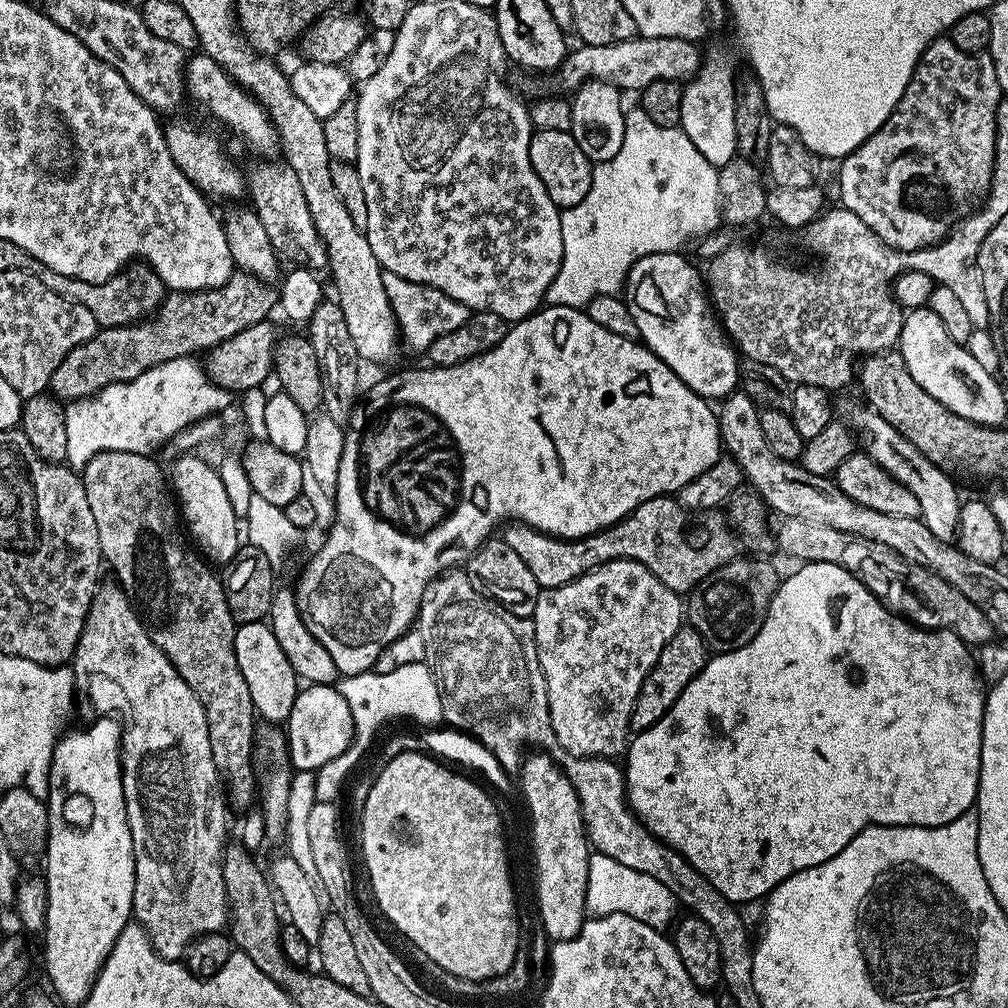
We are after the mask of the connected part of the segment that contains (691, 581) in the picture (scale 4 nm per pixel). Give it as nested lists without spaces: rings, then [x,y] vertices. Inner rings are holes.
[[[655,496],[642,502],[642,506],[635,508],[629,516],[623,516],[617,524],[612,524],[600,532],[583,536],[577,540],[562,540],[559,536],[548,536],[545,532],[531,528],[529,524],[519,522],[505,523],[502,528],[502,538],[506,542],[506,546],[510,546],[518,553],[518,558],[522,558],[522,562],[526,562],[530,574],[534,574],[534,582],[538,582],[538,586],[542,590],[566,586],[566,582],[574,582],[582,574],[593,572],[606,562],[633,560],[646,566],[646,570],[650,570],[650,574],[658,577],[670,590],[674,590],[678,594],[687,594],[697,588],[711,572],[718,570],[723,564],[729,564],[731,560],[737,559],[737,533],[729,527],[723,515],[714,515],[718,514],[705,515],[703,517],[705,520],[700,520],[697,524],[684,524],[686,511],[676,498]]]

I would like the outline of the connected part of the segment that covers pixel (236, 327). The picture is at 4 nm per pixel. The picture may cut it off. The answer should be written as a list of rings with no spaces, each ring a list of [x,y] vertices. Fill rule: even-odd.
[[[233,271],[232,277],[221,288],[207,288],[201,292],[169,291],[159,309],[147,319],[117,328],[100,328],[85,344],[74,346],[54,370],[50,385],[51,395],[61,402],[84,400],[106,386],[130,382],[138,374],[146,374],[159,364],[183,356],[195,357],[209,348],[234,338],[242,330],[265,323],[278,304],[275,287],[267,288],[263,279],[249,272]]]

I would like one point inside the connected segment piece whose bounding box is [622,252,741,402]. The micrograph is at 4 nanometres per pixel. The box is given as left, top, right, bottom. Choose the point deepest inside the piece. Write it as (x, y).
(666, 293)

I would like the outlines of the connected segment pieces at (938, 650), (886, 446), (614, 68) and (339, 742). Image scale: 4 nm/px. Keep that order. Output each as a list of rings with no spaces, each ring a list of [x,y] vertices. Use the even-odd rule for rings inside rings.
[[[826,562],[810,564],[801,563],[797,572],[785,575],[780,581],[780,589],[774,594],[770,602],[770,610],[762,622],[762,630],[758,630],[756,637],[746,646],[735,648],[733,652],[722,652],[713,655],[704,669],[696,675],[678,694],[678,702],[665,714],[654,726],[650,726],[644,732],[637,732],[631,737],[626,749],[626,799],[629,808],[636,814],[636,819],[642,821],[656,836],[656,839],[667,844],[669,848],[678,849],[686,859],[697,868],[702,875],[722,894],[729,902],[737,906],[743,906],[747,900],[756,900],[767,897],[768,893],[780,885],[786,878],[798,874],[807,868],[818,866],[830,858],[834,858],[849,842],[852,841],[863,828],[878,824],[887,824],[898,828],[937,828],[943,824],[954,822],[962,814],[973,811],[976,802],[976,791],[980,785],[980,755],[982,754],[982,726],[984,725],[984,702],[986,699],[986,684],[980,679],[976,667],[976,657],[973,649],[965,645],[958,634],[943,630],[925,630],[919,626],[913,626],[907,619],[895,620],[893,609],[881,597],[875,596],[867,584],[863,584],[854,574],[850,574],[842,566],[828,565]]]
[[[863,403],[860,404],[845,406],[843,423],[855,433],[859,443],[860,440],[864,443],[862,448],[868,457],[885,468],[902,486],[906,486],[910,494],[914,494],[920,507],[918,518],[924,523],[926,530],[930,530],[930,534],[934,534],[934,538],[939,540],[955,541],[962,500],[962,496],[956,493],[956,484],[952,481],[955,479],[945,469],[927,460],[910,441],[898,434],[898,430],[894,430],[894,426],[890,426],[890,422],[886,422]]]
[[[637,34],[626,42],[614,42],[606,46],[576,46],[565,56],[558,69],[558,77],[568,90],[575,90],[588,80],[601,80],[623,90],[639,93],[650,82],[675,80],[687,82],[700,71],[702,59],[695,43],[682,38],[650,38]]]
[[[311,684],[303,687],[286,721],[286,756],[295,771],[313,771],[343,754],[354,739],[353,712],[335,685]]]

